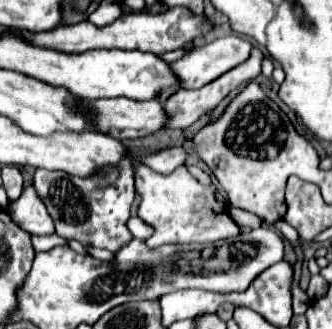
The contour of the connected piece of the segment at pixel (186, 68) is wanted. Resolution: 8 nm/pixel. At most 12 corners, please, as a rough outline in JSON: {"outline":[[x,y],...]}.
{"outline":[[219,38],[171,62],[179,88],[159,102],[183,88],[195,90],[245,62],[251,44]]}

